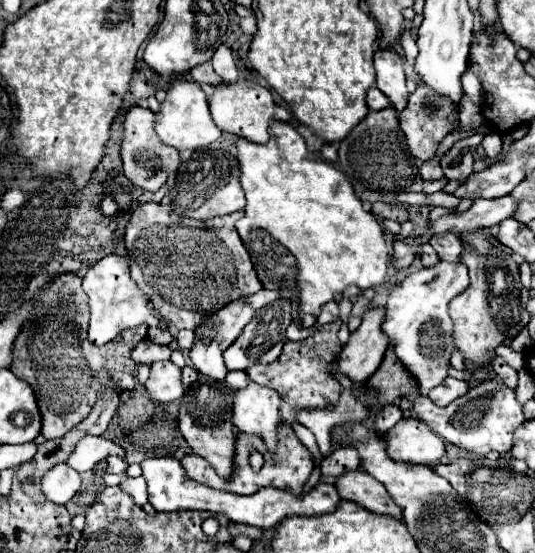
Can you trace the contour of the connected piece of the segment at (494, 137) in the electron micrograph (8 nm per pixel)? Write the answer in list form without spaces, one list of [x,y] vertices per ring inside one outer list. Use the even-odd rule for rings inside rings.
[[[497,133],[485,135],[481,147],[485,149],[485,155],[487,155],[487,157],[495,157],[495,155],[499,155],[499,151],[501,151],[501,135],[497,135]]]

